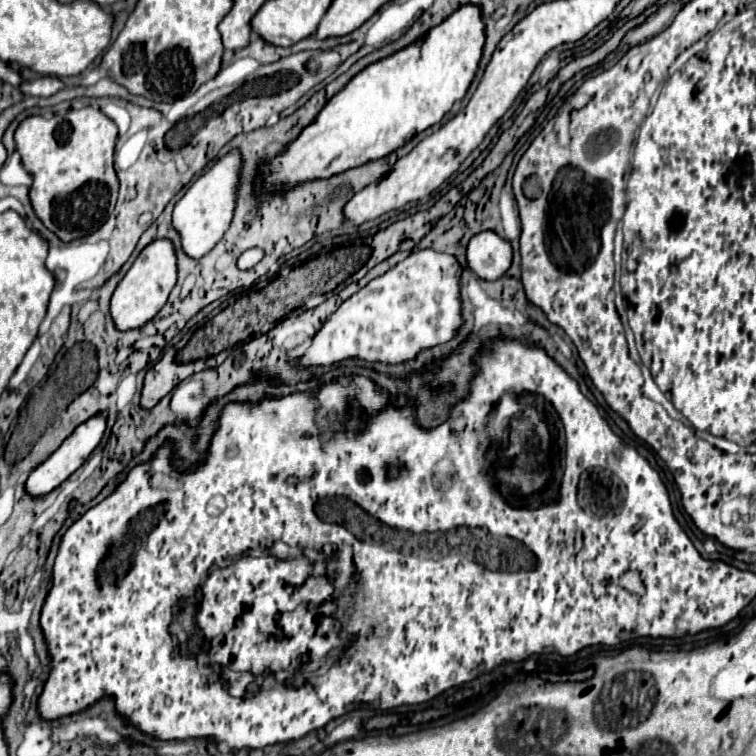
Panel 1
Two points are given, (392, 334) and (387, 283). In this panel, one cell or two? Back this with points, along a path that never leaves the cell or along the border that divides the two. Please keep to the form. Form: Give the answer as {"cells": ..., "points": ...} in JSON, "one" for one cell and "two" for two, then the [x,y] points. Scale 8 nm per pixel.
{"cells":"one","points":[[390,334]]}

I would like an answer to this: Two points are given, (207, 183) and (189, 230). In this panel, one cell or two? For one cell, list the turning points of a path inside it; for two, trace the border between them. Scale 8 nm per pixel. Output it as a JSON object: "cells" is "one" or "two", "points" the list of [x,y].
{"cells":"one","points":[[191,205]]}

